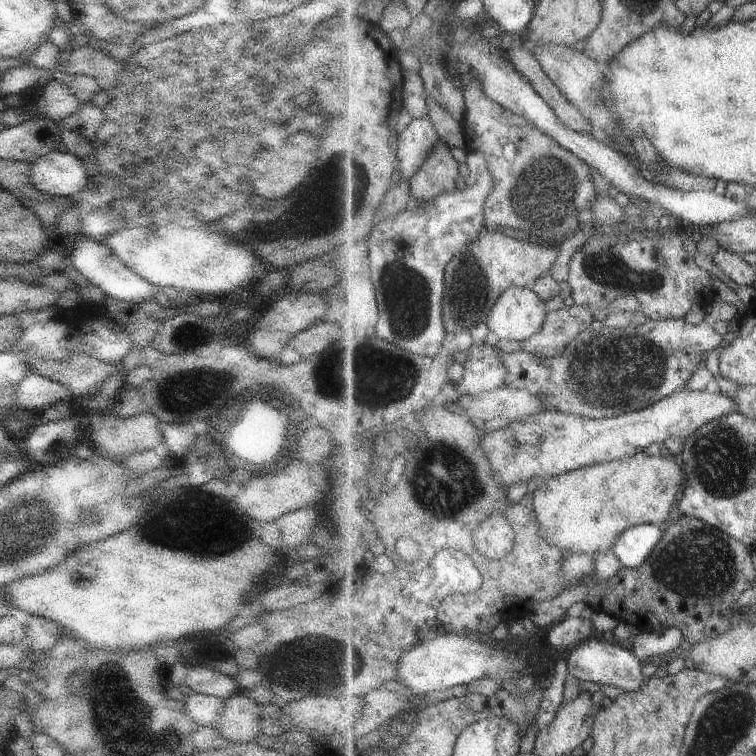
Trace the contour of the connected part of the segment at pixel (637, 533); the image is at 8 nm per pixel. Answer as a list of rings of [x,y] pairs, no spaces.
[[[641,524],[624,532],[611,551],[620,558],[624,567],[640,568],[654,554],[664,532],[663,525]]]

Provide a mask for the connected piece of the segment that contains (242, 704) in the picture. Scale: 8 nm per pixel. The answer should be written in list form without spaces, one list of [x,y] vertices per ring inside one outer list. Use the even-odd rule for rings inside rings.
[[[232,694],[225,701],[225,710],[216,728],[232,744],[254,742],[267,722],[264,709],[250,696]]]

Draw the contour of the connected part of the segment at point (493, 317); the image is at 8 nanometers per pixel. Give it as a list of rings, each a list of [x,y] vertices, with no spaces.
[[[510,287],[490,313],[488,326],[491,332],[496,333],[499,338],[508,340],[518,340],[521,344],[536,336],[545,327],[547,316],[549,315],[546,301],[530,287]]]

